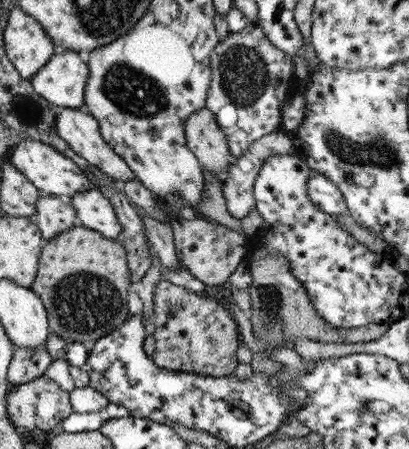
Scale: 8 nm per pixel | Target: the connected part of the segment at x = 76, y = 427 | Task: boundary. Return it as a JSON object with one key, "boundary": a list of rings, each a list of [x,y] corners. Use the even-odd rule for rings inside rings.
{"boundary":[[[108,403],[104,409],[100,409],[94,413],[76,414],[76,412],[71,412],[59,426],[62,428],[62,431],[68,433],[92,432],[92,430],[99,431],[100,426],[102,426],[106,420],[126,416],[129,416],[129,414],[124,408]]]}

